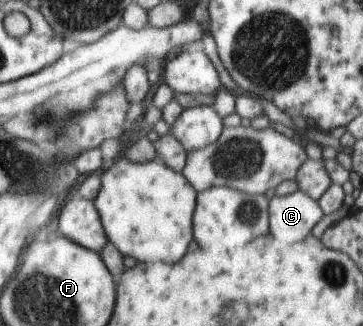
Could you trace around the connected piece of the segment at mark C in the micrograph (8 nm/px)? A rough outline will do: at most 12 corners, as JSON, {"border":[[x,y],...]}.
{"border":[[302,190],[273,196],[272,237],[303,241],[322,219],[318,202]]}

